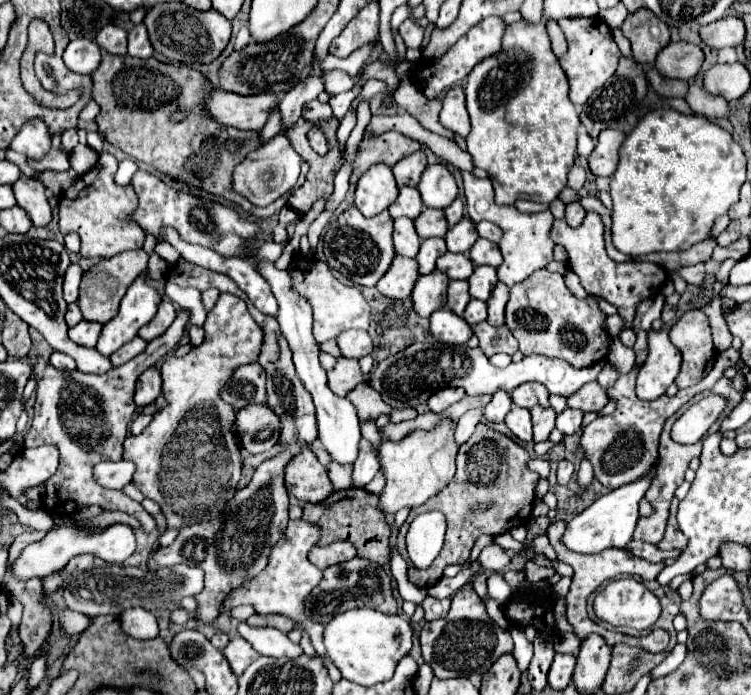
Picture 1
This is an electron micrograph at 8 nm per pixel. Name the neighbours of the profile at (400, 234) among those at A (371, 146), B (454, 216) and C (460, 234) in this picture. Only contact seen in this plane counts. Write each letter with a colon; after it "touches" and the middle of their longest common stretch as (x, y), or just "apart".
A: apart
B: apart
C: apart

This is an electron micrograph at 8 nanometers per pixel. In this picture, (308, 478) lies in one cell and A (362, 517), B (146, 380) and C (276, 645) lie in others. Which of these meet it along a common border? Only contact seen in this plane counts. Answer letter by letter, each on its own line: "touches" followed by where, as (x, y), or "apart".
A: touches (319, 501)
B: apart
C: apart

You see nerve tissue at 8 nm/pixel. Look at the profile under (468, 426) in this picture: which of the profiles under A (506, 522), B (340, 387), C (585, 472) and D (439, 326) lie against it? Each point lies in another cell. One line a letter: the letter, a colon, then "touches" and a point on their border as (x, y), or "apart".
A: touches (471, 435)
B: apart
C: apart
D: apart

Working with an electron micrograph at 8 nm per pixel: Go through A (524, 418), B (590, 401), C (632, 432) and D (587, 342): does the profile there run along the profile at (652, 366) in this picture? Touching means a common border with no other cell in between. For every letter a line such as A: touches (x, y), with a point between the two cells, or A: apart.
A: apart
B: apart
C: touches (636, 392)
D: apart

